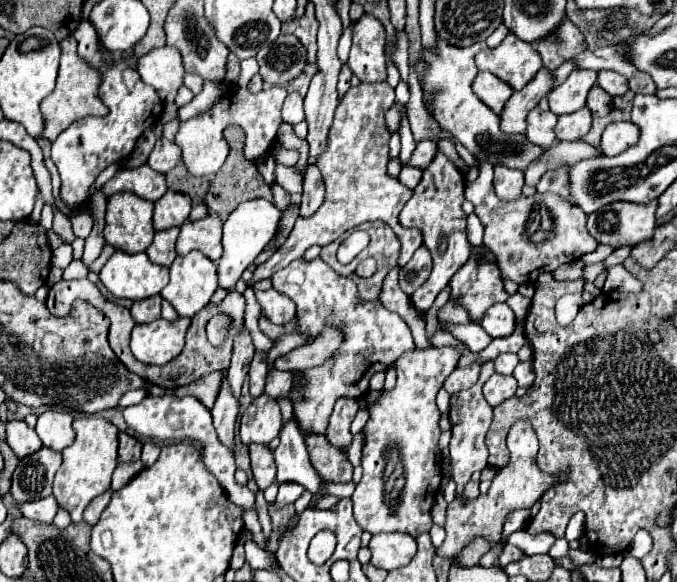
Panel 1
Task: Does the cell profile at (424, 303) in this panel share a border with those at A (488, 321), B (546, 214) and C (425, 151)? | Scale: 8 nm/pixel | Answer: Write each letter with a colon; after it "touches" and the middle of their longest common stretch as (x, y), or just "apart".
A: apart
B: touches (463, 191)
C: touches (433, 159)

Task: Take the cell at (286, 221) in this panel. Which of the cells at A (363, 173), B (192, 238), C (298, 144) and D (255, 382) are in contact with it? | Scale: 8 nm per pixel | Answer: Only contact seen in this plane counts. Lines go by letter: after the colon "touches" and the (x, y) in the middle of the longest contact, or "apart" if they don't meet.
A: touches (283, 242)
B: apart
C: apart
D: apart

